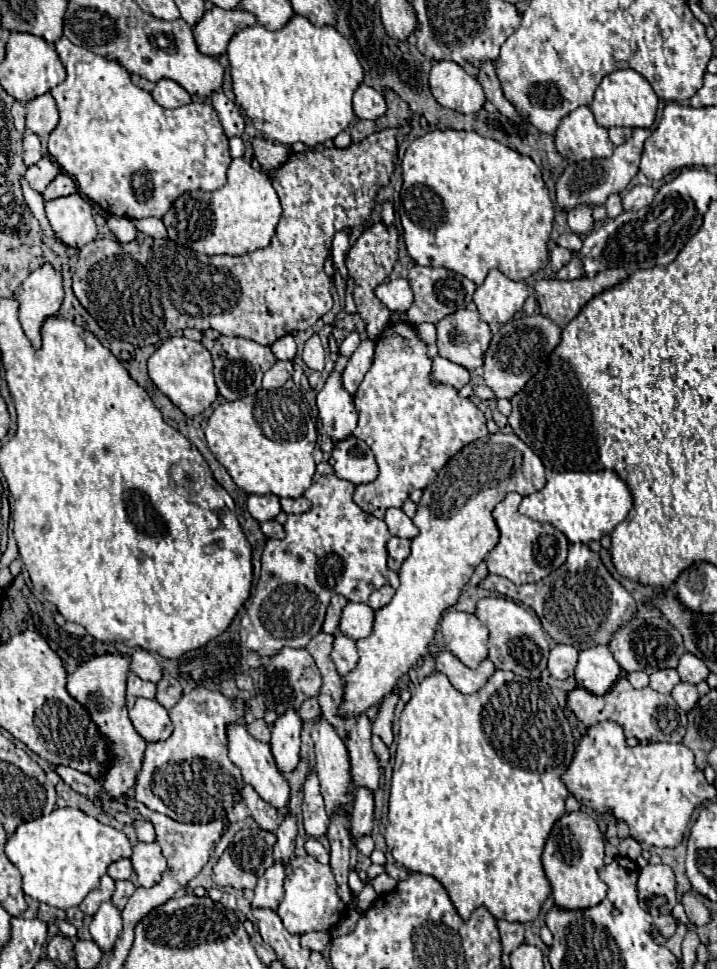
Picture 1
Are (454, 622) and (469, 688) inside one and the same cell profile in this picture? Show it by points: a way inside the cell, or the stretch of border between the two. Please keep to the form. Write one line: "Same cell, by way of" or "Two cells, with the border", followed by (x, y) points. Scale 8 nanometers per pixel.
Two cells, with the border (443, 648), (448, 649), (465, 666), (472, 669), (478, 668), (479, 664), (488, 657)

